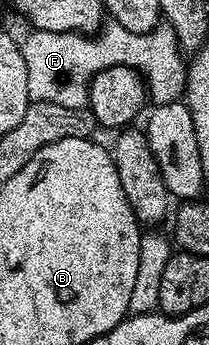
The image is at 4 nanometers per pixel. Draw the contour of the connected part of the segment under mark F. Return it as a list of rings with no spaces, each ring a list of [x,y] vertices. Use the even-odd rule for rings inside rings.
[[[112,22],[101,26],[96,36],[44,30],[33,30],[30,33],[21,44],[27,66],[30,101],[84,109],[92,76],[105,68],[119,66],[133,67],[142,74],[147,85],[148,99],[154,105],[180,101],[186,93],[187,62],[177,44],[176,33],[166,24],[155,26],[148,33],[130,32]]]

